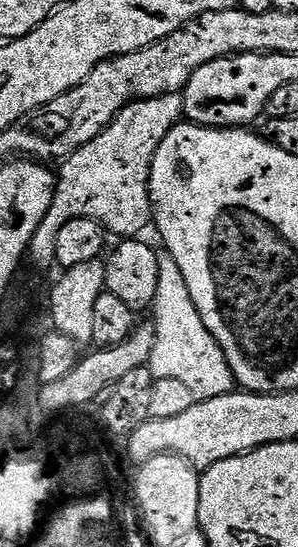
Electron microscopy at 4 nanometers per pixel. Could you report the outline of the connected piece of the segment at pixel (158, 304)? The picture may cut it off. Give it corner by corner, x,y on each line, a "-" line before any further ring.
161,249
157,252
157,260
159,289
155,289
155,301
151,308
155,345
151,349
147,364
154,380
178,380
191,389
197,401
228,395
234,390
235,384
231,369
227,365
227,357
215,337
211,337
207,325
203,325
203,317
199,317
199,309
195,309
195,301
191,301
187,281
183,273
179,273
179,265
175,265
175,257

